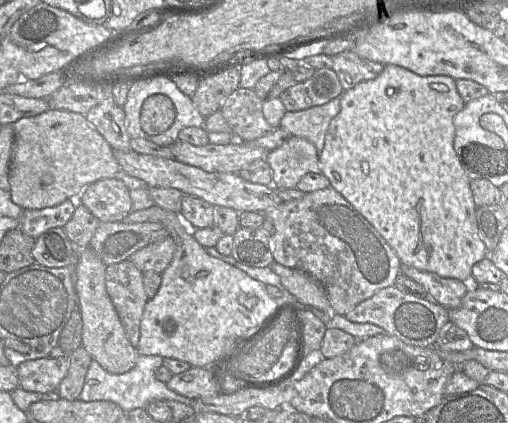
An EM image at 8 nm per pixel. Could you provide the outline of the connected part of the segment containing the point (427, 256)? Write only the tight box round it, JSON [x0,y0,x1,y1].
[319,65,487,282]

